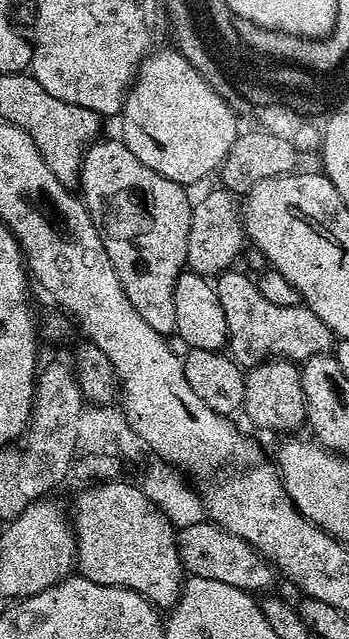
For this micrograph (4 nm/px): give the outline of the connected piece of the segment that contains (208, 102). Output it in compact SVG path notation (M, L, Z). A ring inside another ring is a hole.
M175 48L149 53L140 64L135 81L132 83L128 97L124 99L124 108L119 115L122 140L146 168L154 168L162 176L174 180L179 186L192 188L195 182L217 173L226 160L234 140L238 137L236 114L228 107L229 99L218 93L199 74Z

